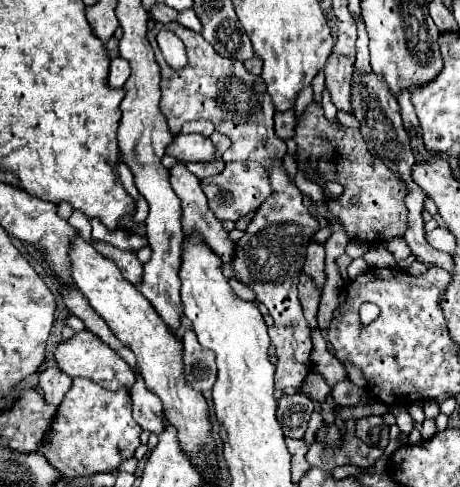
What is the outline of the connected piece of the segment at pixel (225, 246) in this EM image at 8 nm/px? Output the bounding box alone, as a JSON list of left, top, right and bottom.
[169,162,235,262]

